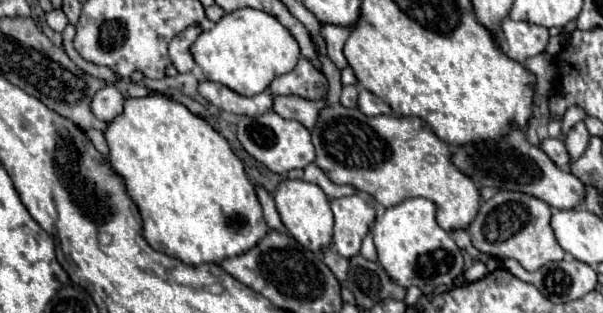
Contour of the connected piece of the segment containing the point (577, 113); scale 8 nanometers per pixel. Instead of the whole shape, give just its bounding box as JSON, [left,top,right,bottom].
[561,106,587,136]

